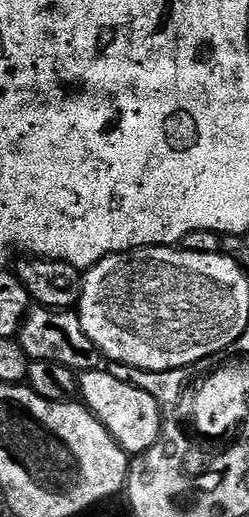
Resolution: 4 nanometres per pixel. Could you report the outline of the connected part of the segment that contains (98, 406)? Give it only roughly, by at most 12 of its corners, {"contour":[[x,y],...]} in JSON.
{"contour":[[99,367],[78,378],[87,409],[128,455],[162,435],[148,391]]}

